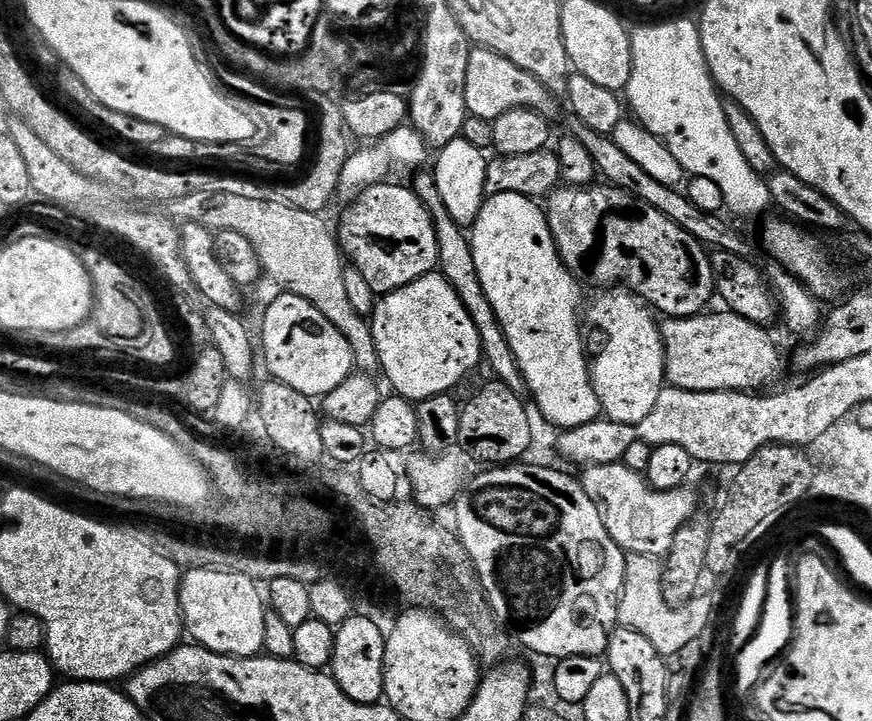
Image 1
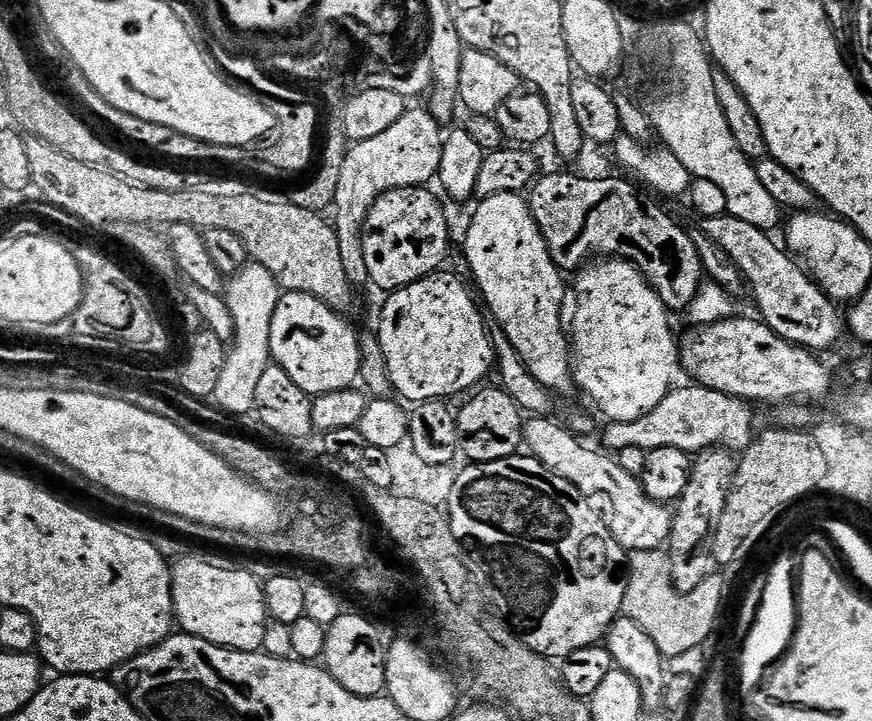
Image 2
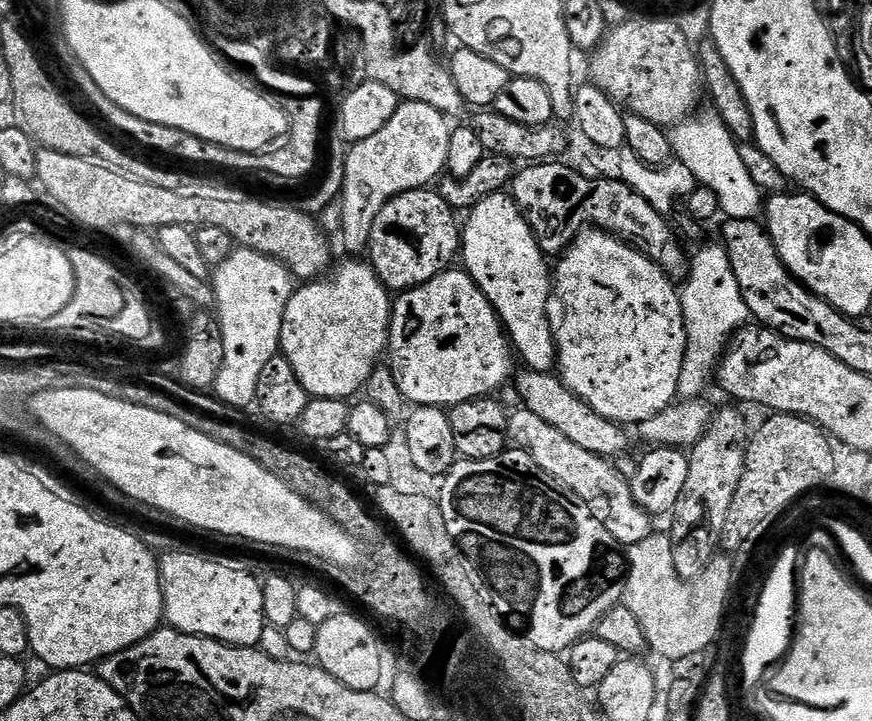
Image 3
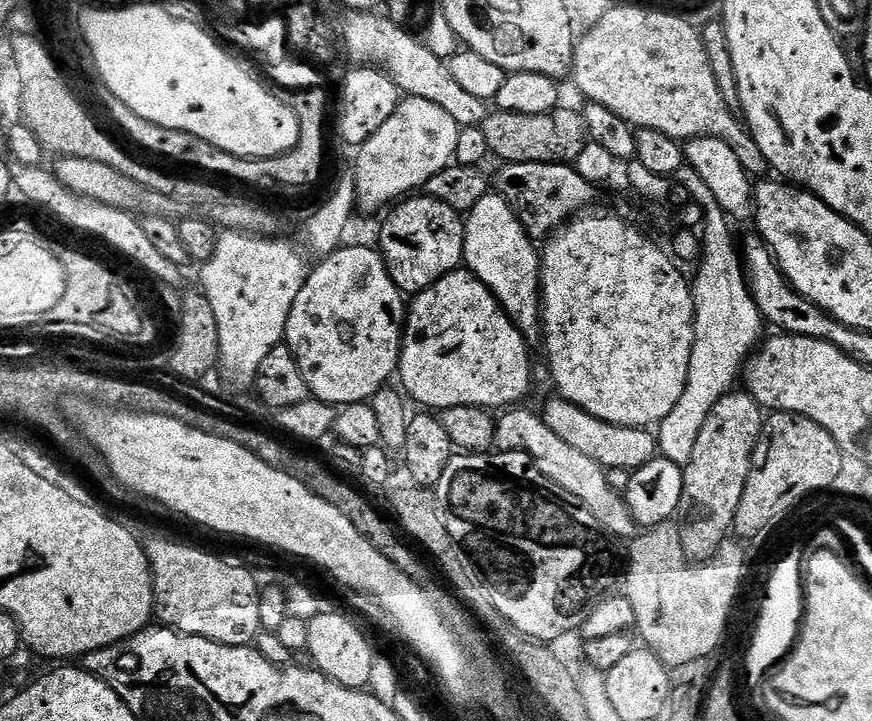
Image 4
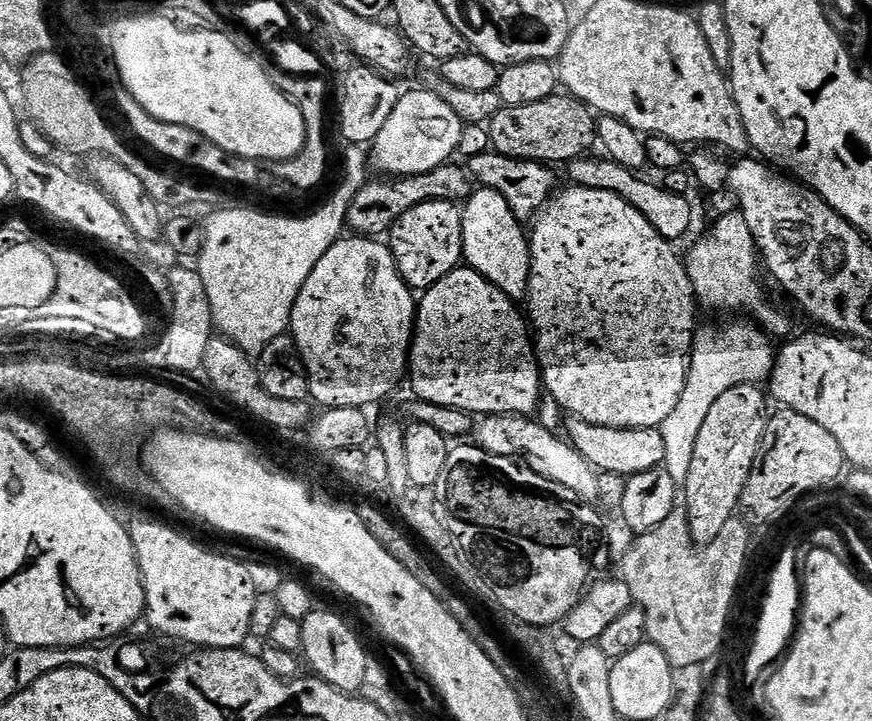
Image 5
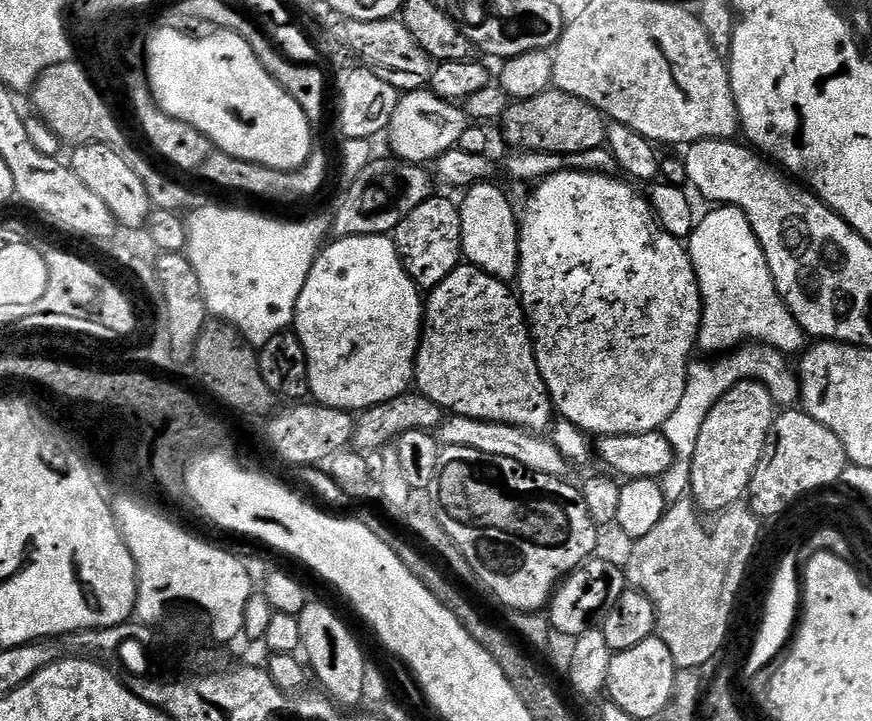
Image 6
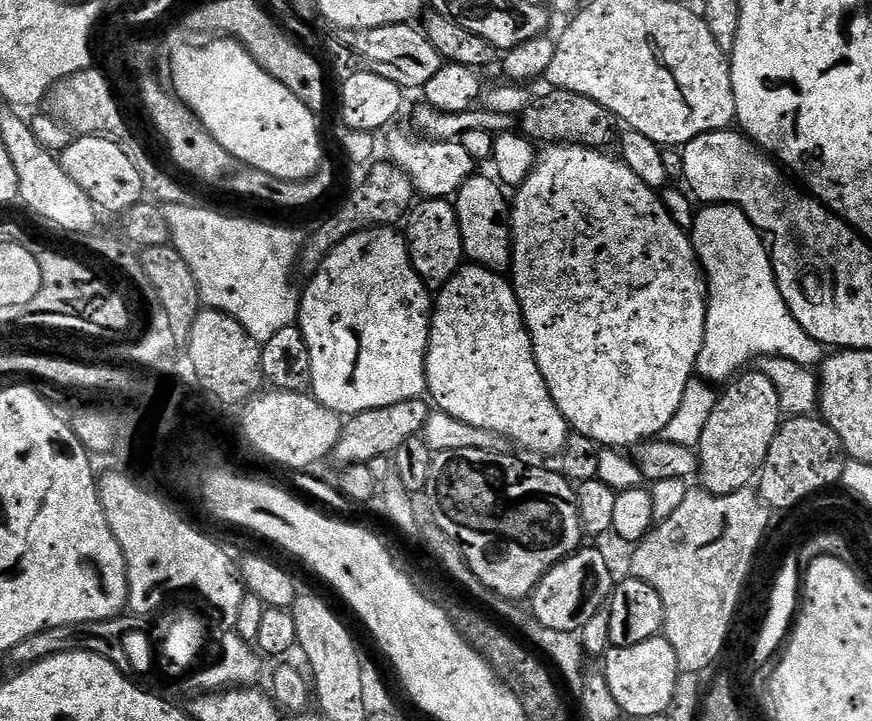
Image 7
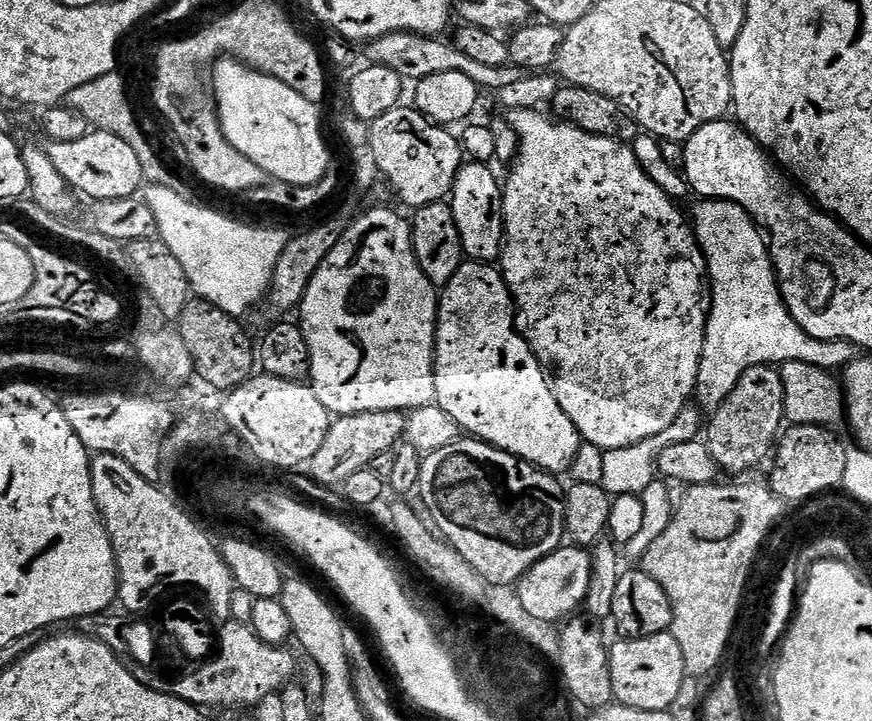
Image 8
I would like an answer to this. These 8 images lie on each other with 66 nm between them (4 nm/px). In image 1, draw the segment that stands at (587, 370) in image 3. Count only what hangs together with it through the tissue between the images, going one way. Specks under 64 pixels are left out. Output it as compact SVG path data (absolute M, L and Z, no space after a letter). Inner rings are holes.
M616 290L601 291L604 293L589 308L588 305L586 308L587 323L589 320L594 327L604 331L604 345L590 364L592 389L598 394L598 402L607 419L623 424L637 424L642 422L642 418L646 418L646 414L650 414L650 410L654 410L654 402L658 402L658 394L666 387L664 343L660 324L655 320L657 317L653 309L644 303L644 297L637 296L635 292L629 290L612 291Z

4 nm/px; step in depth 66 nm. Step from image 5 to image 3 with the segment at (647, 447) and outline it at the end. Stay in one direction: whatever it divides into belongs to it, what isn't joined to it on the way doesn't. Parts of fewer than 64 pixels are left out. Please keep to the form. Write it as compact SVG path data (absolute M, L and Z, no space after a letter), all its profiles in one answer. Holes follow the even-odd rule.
M523 371L515 373L514 384L516 380L516 392L520 395L519 403L526 410L530 410L530 414L538 414L542 422L554 426L554 430L561 432L565 438L570 438L570 442L582 446L582 450L590 450L590 454L595 456L615 458L629 451L629 429L625 425L615 424L613 420L602 418L602 414L598 414L586 402L582 402L578 394L570 391L559 375Z

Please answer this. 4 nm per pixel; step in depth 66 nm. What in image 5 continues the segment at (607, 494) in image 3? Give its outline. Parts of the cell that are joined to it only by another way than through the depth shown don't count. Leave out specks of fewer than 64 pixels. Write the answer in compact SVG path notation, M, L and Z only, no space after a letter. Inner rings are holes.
M494 414L481 416L474 424L475 447L484 452L499 456L515 456L523 458L542 478L550 478L550 482L558 482L558 486L566 486L566 490L574 490L578 498L596 502L599 498L599 478L595 468L574 450L563 435L555 436L544 424L539 424L536 418L515 416L514 414Z

